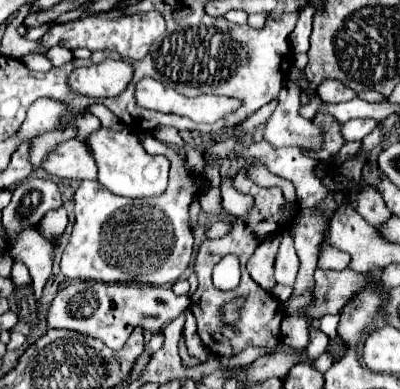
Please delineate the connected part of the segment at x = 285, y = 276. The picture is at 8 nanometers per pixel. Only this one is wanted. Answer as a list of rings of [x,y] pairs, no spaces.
[[[282,235],[280,239],[280,247],[276,253],[276,261],[274,261],[274,275],[276,281],[282,285],[294,285],[294,279],[298,275],[298,255],[294,249],[294,241],[290,235]]]

